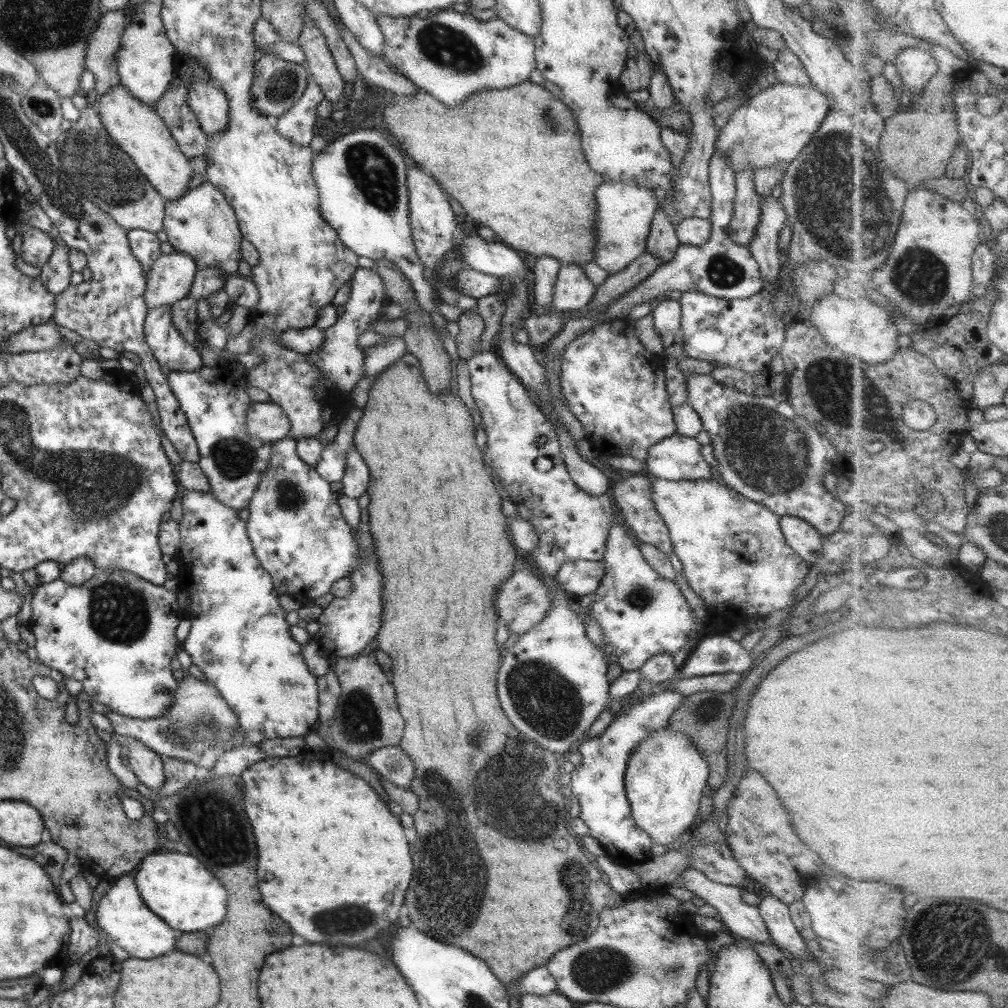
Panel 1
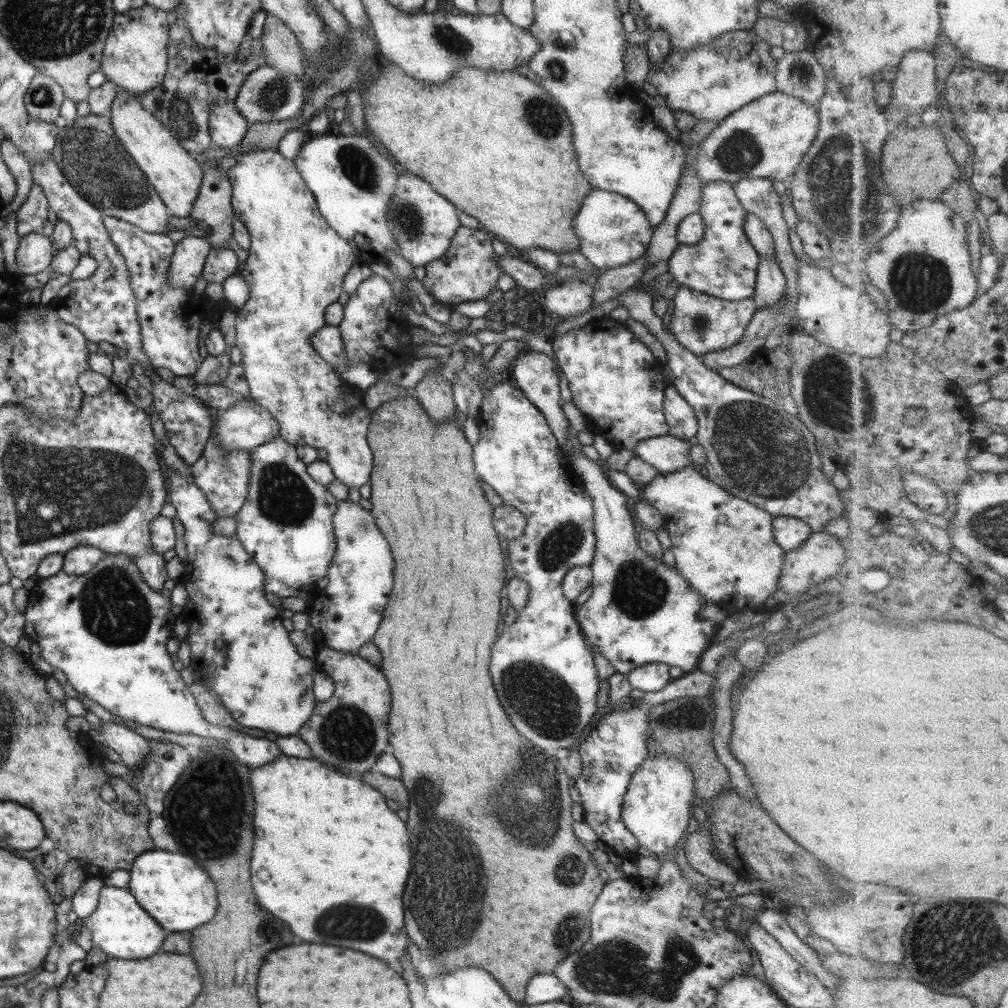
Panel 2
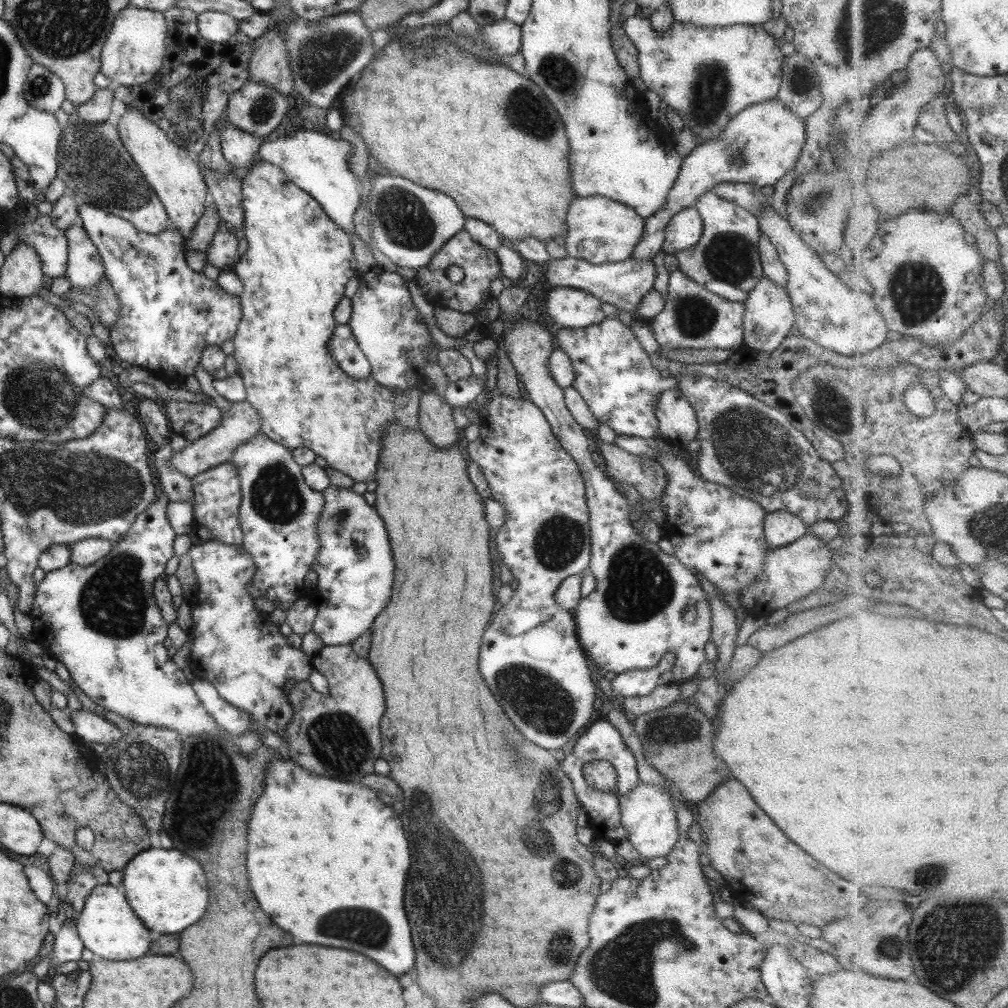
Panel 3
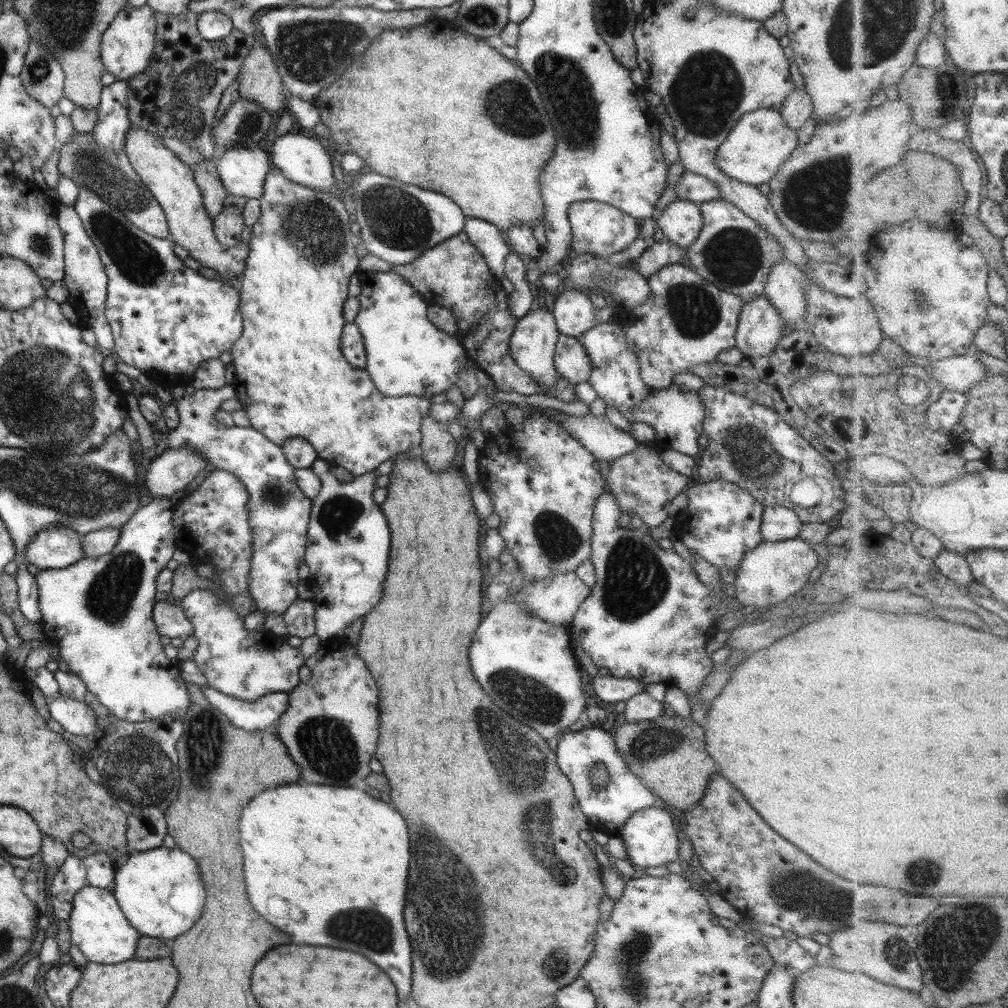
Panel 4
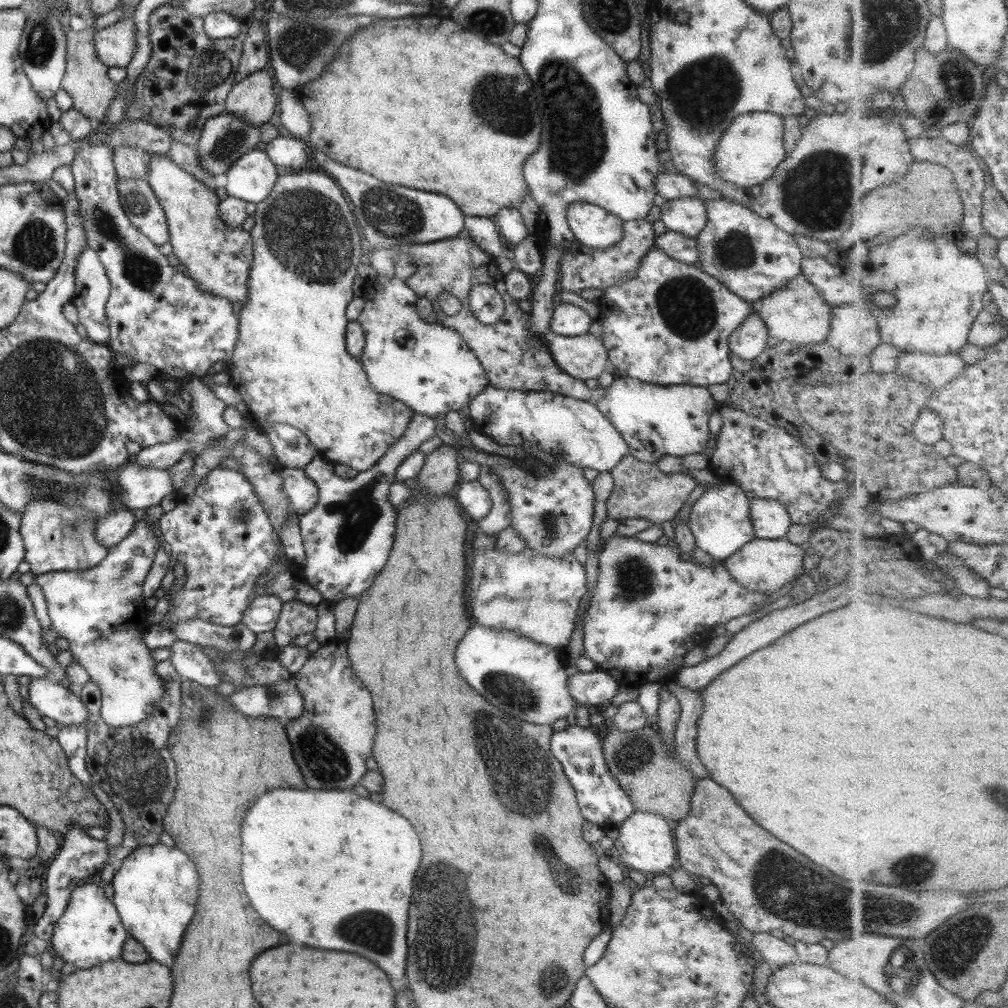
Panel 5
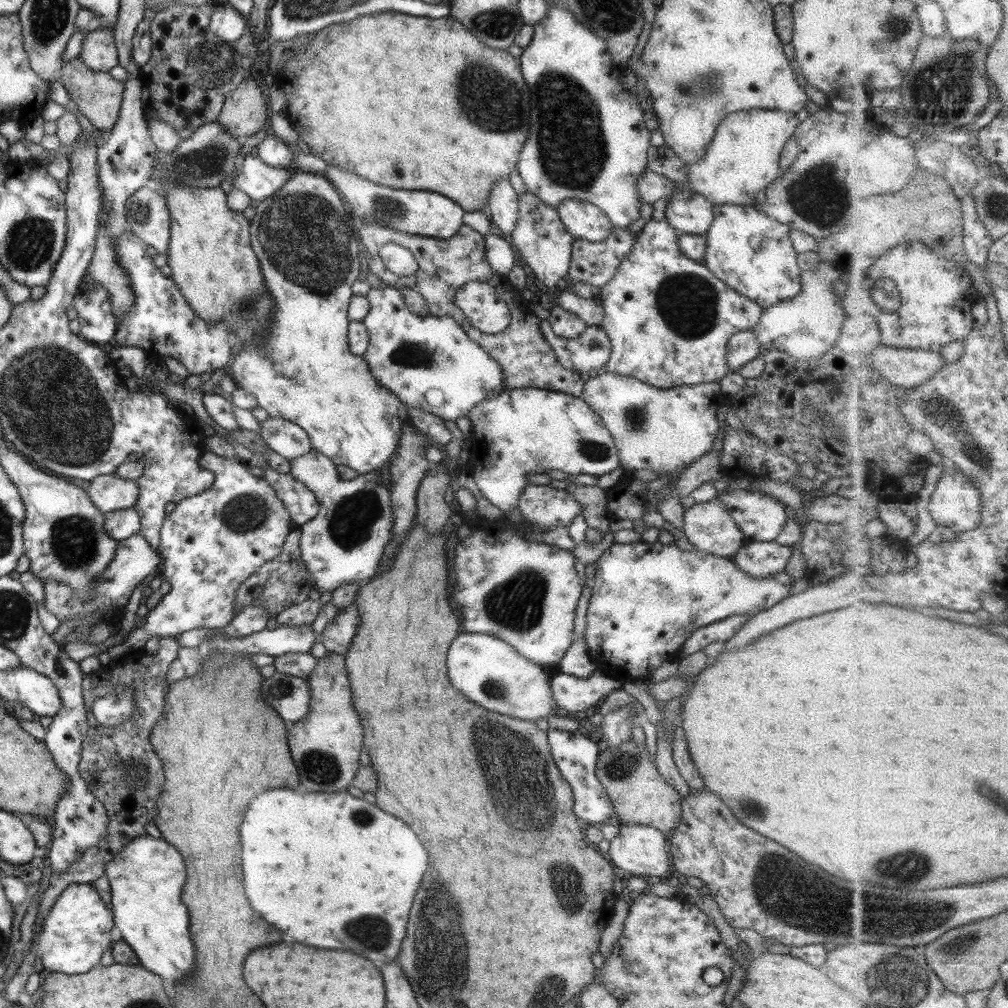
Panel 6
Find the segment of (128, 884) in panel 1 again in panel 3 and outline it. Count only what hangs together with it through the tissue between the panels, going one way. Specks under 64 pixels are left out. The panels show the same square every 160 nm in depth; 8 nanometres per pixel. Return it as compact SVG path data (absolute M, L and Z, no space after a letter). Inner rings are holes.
M108 884L91 889L81 912L76 914L75 926L84 948L90 950L94 958L108 961L133 960L147 954L152 943L149 929L129 906L124 891Z

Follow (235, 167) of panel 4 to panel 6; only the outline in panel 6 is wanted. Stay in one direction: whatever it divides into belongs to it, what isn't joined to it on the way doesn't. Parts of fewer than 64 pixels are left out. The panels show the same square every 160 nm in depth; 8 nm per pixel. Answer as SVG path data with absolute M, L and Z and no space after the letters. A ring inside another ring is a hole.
M255 154L247 155L236 170L233 189L243 192L250 200L261 201L279 190L290 174L291 169L266 166Z

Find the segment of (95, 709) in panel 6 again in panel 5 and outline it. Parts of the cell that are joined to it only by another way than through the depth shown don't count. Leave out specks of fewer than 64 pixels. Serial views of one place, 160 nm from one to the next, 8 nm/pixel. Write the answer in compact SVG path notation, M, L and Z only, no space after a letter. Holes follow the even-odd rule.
M136 513L135 517L137 520L133 523L131 530L127 533L127 536L118 542L115 546L110 546L106 549L106 555L98 562L97 565L89 567L87 570L82 571L74 571L74 570L66 570L59 571L58 573L54 572L46 572L45 574L38 574L32 576L32 582L40 586L42 590L43 596L46 601L46 610L49 621L51 622L50 628L53 629L58 637L65 638L65 641L68 642L68 650L72 654L72 662L79 664L83 670L89 675L90 681L94 682L100 691L100 717L103 722L107 724L109 727L128 727L133 726L141 722L148 714L151 714L151 711L154 709L154 706L158 704L160 698L162 697L164 691L163 679L155 674L155 660L151 657L152 650L149 650L143 639L141 639L141 635L143 635L143 631L148 628L146 624L146 619L148 617L148 611L143 605L143 595L142 595L142 586L151 568L153 559L155 558L155 551L158 547L158 539L157 534L155 533L155 528L153 526L149 526L149 522L147 522L147 518L142 513Z

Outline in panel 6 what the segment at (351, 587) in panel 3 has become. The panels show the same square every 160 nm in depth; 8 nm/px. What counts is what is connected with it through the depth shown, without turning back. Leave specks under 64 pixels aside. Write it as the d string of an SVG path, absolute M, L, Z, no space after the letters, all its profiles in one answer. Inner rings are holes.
M311 450L288 461L291 476L314 494L319 505L317 514L298 527L300 557L319 593L332 593L338 586L350 582L364 583L376 574L384 548L391 538L394 521L390 496L379 481L379 474L393 459L393 456L389 457L384 465L358 474L353 480L341 479L335 465L317 451Z

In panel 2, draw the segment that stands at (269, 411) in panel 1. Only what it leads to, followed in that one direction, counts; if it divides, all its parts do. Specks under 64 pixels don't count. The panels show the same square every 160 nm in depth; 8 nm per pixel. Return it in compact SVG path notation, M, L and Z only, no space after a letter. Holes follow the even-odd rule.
M249 398L235 402L225 410L219 411L216 422L213 423L213 437L222 450L230 451L231 449L241 449L251 451L260 444L269 442L275 438L279 432L277 421L259 404L254 404Z

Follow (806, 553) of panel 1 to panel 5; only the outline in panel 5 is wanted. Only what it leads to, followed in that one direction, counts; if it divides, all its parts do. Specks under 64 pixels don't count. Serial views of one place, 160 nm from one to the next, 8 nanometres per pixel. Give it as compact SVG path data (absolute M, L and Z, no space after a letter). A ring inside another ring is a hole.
M763 498L750 499L750 519L754 538L783 539L792 525L787 511L779 502Z

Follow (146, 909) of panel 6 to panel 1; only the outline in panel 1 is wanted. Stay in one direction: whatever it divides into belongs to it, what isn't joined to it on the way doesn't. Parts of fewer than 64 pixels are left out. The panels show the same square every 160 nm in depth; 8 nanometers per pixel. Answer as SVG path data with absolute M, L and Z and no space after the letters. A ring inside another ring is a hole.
M177 851L148 854L133 874L144 905L167 926L181 930L181 933L210 930L226 915L228 902L224 886L194 856Z

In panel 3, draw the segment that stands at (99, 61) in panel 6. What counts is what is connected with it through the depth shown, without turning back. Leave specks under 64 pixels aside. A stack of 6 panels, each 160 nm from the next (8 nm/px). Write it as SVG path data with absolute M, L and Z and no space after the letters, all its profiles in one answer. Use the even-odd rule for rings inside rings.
M128 4L112 22L100 52L99 71L108 80L131 87L149 82L162 65L167 25L161 11L135 8Z

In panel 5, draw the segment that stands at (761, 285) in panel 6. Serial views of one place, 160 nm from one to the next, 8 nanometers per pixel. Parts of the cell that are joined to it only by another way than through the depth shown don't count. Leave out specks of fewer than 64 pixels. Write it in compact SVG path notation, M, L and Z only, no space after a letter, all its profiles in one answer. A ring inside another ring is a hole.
M725 199L703 201L705 226L694 238L699 269L745 302L753 303L801 272L801 251L791 234L761 218L747 206Z

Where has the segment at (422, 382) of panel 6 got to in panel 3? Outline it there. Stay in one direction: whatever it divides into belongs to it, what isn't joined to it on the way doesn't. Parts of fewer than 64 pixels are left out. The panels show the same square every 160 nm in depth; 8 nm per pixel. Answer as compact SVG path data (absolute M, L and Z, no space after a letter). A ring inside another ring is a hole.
M389 266L377 272L370 270L360 273L357 289L351 298L352 311L346 324L370 364L370 377L389 390L403 391L419 382L423 378L424 362L427 359L436 362L439 350L411 302L407 281Z

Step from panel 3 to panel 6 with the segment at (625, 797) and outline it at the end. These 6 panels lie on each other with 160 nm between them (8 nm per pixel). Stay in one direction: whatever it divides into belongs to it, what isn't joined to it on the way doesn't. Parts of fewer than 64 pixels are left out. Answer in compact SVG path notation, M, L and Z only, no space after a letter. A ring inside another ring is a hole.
M621 824L608 847L610 864L625 871L625 874L661 877L671 868L665 852L666 838L652 826Z

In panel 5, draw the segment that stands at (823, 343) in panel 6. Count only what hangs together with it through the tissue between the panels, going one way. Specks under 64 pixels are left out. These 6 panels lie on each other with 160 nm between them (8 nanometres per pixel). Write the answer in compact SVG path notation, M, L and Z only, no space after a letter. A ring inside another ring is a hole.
M801 274L787 279L783 286L777 287L750 305L765 323L771 343L819 343L824 340L829 330L828 312L832 306L819 296L817 289Z

